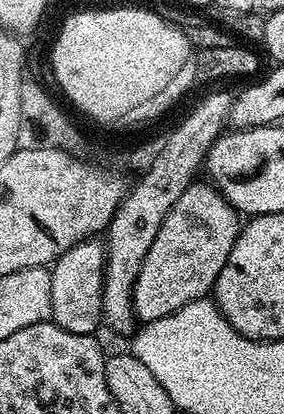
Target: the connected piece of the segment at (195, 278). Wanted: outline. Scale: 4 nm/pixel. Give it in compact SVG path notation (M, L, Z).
M192 183L183 191L175 205L167 211L159 233L151 245L150 251L143 260L138 278L133 285L133 307L136 320L148 323L155 319L163 319L175 311L179 311L187 303L197 301L212 290L217 281L219 271L223 271L223 263L227 263L227 255L231 255L231 247L241 233L242 218L232 205L225 202L225 196L212 184Z

